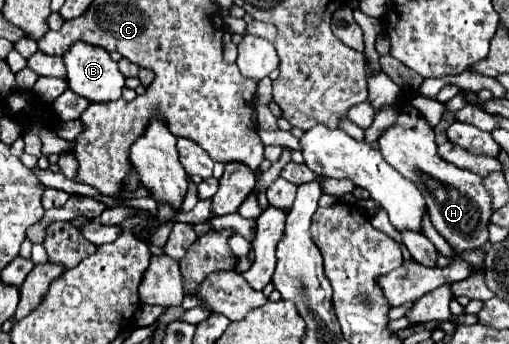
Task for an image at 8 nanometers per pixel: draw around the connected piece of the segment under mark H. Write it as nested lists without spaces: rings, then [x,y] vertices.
[[[410,104],[400,106],[398,122],[386,130],[380,140],[380,152],[386,162],[396,168],[404,178],[412,180],[422,196],[426,198],[428,216],[432,226],[442,234],[442,238],[452,246],[456,254],[468,250],[484,250],[488,244],[488,224],[492,216],[492,200],[486,192],[482,178],[470,170],[462,170],[438,156],[434,142],[434,130],[428,126],[426,118]]]

